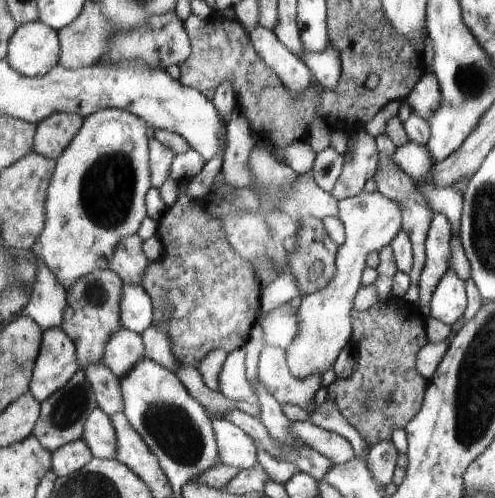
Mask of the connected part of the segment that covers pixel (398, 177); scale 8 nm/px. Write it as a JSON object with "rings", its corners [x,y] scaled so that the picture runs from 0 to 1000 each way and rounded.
{"rings":[[[774,269],[758,277],[758,287],[768,321],[764,327],[762,347],[756,351],[752,361],[760,367],[764,386],[786,400],[794,400],[794,404],[806,412],[806,420],[810,420],[812,460],[818,468],[822,468],[822,476],[828,480],[836,516],[834,536],[824,548],[828,568],[830,572],[844,572],[861,522],[859,484],[863,480],[877,430],[875,424],[871,424],[871,416],[867,416],[867,408],[863,408],[863,400],[859,400],[857,392],[842,388],[838,367],[830,363],[826,351],[822,351],[810,335],[802,335],[798,327],[790,327],[790,323],[794,323],[794,319],[790,319],[790,311],[794,311],[794,303],[800,303],[794,283],[790,283],[782,271]]]}

